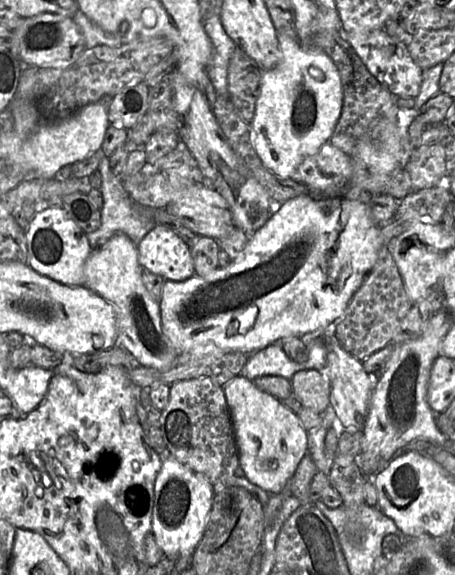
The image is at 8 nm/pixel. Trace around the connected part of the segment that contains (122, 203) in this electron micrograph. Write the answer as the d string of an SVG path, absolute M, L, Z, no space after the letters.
M102 156L98 170L101 173L100 192L102 193L104 204L101 208L101 224L99 228L86 234L92 250L100 248L117 233L127 235L137 245L149 230L156 225L152 220L152 216L142 216L142 213L136 209L133 201L123 188L122 177L116 177L113 174L107 156Z

